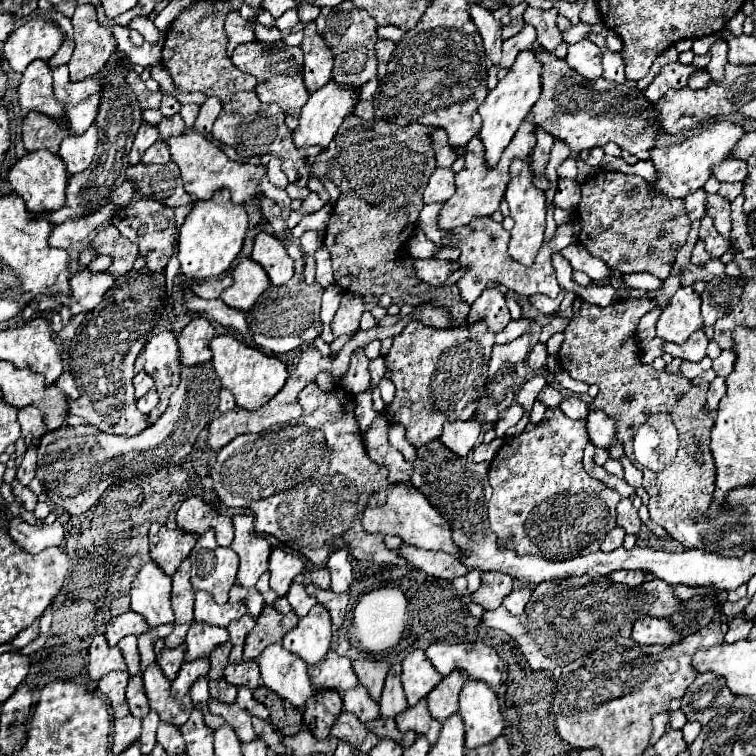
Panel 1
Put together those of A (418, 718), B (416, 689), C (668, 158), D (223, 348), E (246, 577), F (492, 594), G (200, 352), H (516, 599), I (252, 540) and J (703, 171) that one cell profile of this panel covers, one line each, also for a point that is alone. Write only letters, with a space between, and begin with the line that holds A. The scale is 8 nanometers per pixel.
A
B
C J
D
E I
F
G
H

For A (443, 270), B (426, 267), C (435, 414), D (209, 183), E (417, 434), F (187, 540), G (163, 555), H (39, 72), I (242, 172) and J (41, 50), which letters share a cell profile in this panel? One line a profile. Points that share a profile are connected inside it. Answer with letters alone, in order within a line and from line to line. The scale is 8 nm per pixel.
A B
C E
D I
F G
H
J

